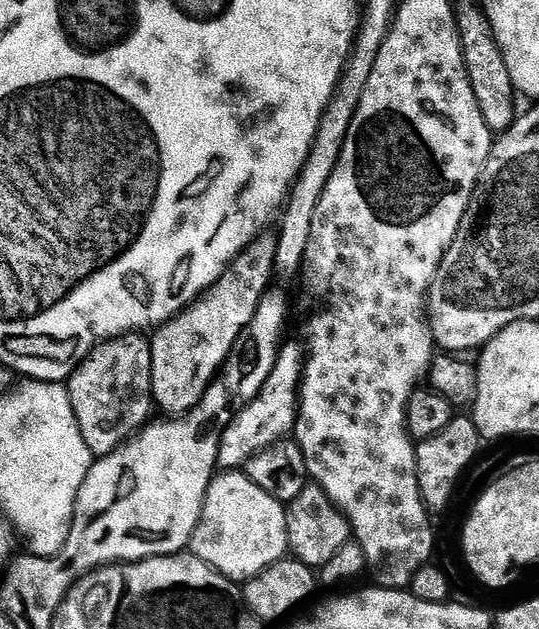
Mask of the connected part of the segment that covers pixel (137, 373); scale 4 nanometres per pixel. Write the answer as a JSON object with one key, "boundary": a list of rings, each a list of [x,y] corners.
{"boundary":[[[125,335],[120,339],[102,340],[69,378],[67,388],[71,407],[75,411],[79,431],[83,431],[83,439],[94,458],[114,453],[154,416],[152,370],[150,338]]]}

